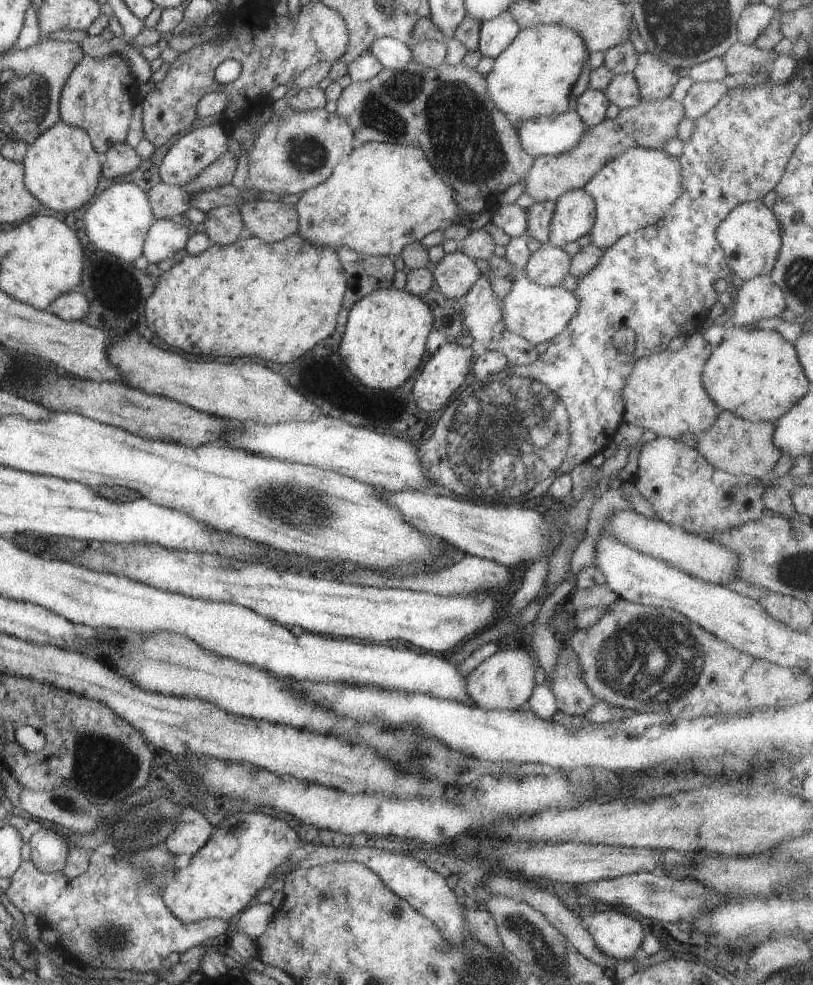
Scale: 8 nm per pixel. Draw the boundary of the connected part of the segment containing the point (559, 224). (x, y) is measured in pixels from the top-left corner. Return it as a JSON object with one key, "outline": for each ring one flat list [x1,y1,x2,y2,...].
{"outline":[[584,189,562,194,550,224,549,245,564,247,592,231,595,224,595,202]]}

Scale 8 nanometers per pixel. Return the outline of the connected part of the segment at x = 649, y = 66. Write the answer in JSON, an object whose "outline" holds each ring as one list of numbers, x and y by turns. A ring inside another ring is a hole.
{"outline":[[647,52,638,54,637,66,632,74,644,101,669,98,680,79,677,71]]}

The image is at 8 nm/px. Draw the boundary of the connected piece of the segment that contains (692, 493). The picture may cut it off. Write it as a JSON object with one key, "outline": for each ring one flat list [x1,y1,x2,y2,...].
{"outline":[[657,437,643,446,638,455,638,472,631,482,650,502,660,521,695,535,720,534,722,530,730,530,750,520,760,520,764,516,765,490,756,478,718,470,697,448,688,447,674,438]]}

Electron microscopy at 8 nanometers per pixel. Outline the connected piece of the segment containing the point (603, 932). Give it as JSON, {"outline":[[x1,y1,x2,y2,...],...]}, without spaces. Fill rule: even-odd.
{"outline":[[618,910,595,914,588,931,600,952,621,963,639,955,638,951,645,938,640,922]]}

